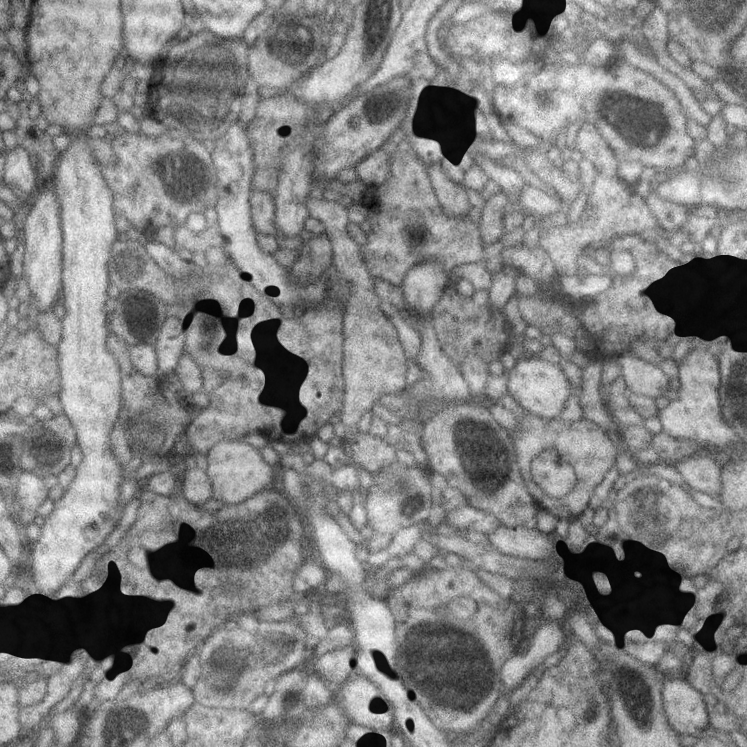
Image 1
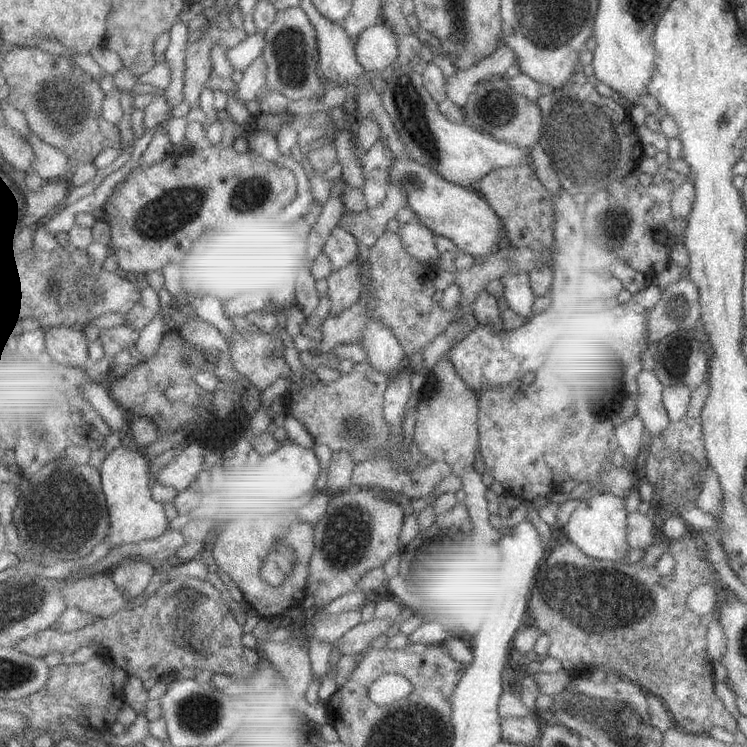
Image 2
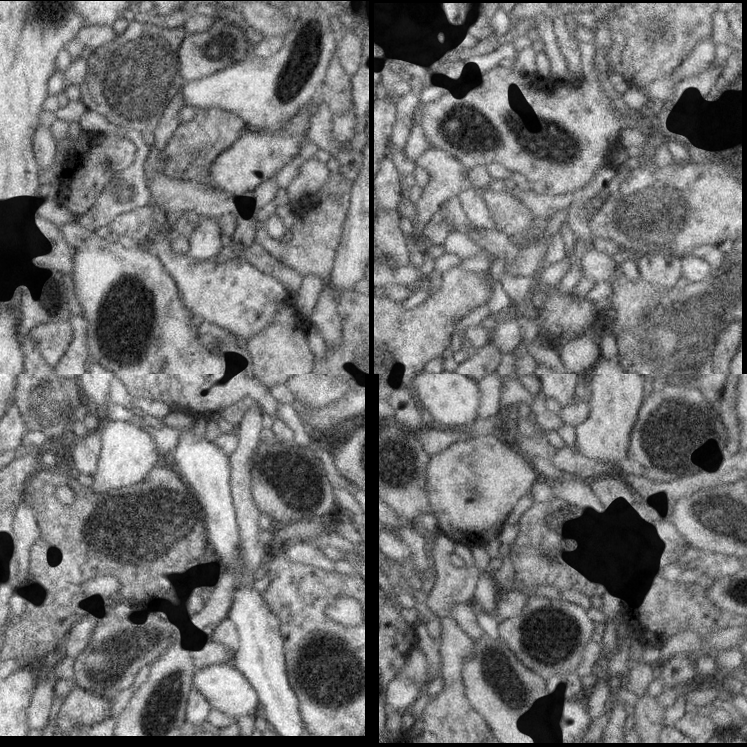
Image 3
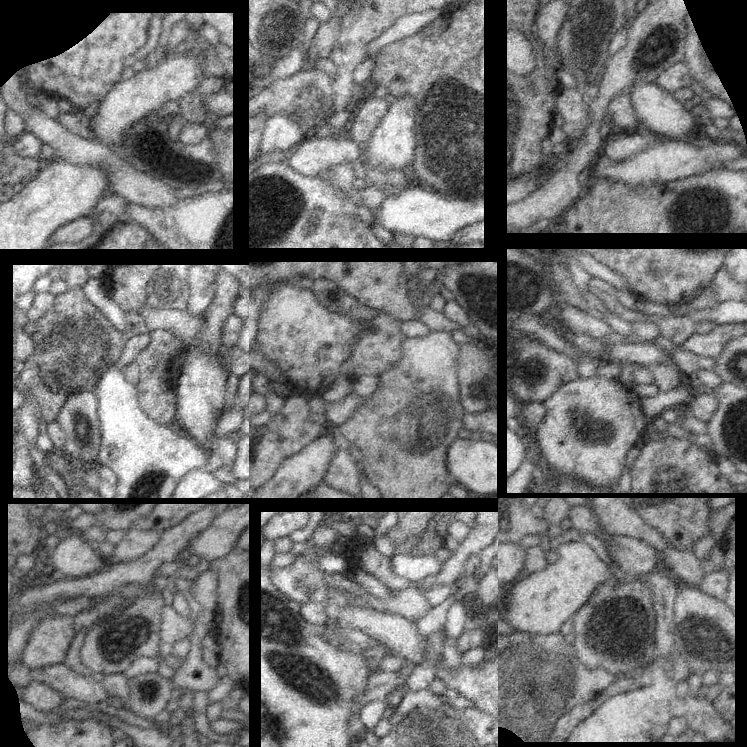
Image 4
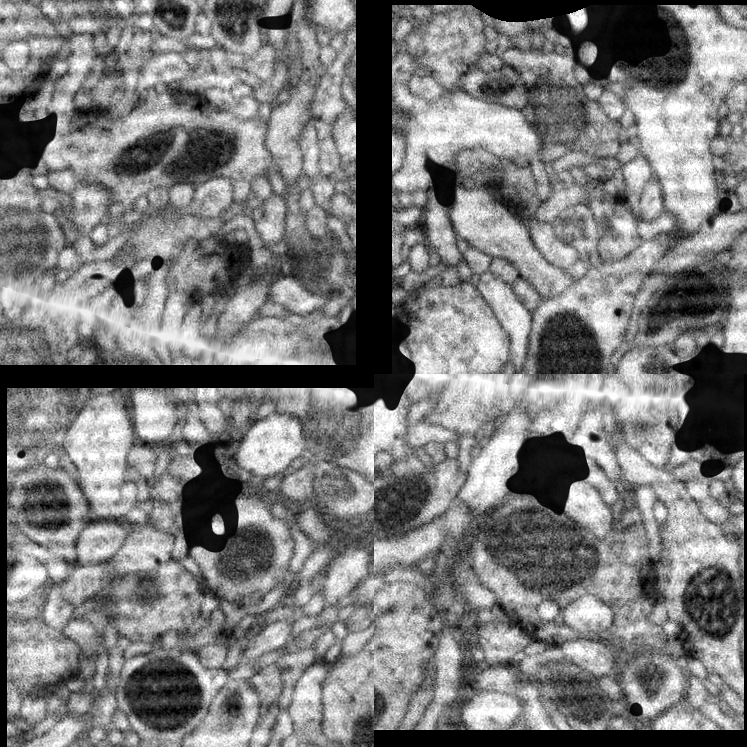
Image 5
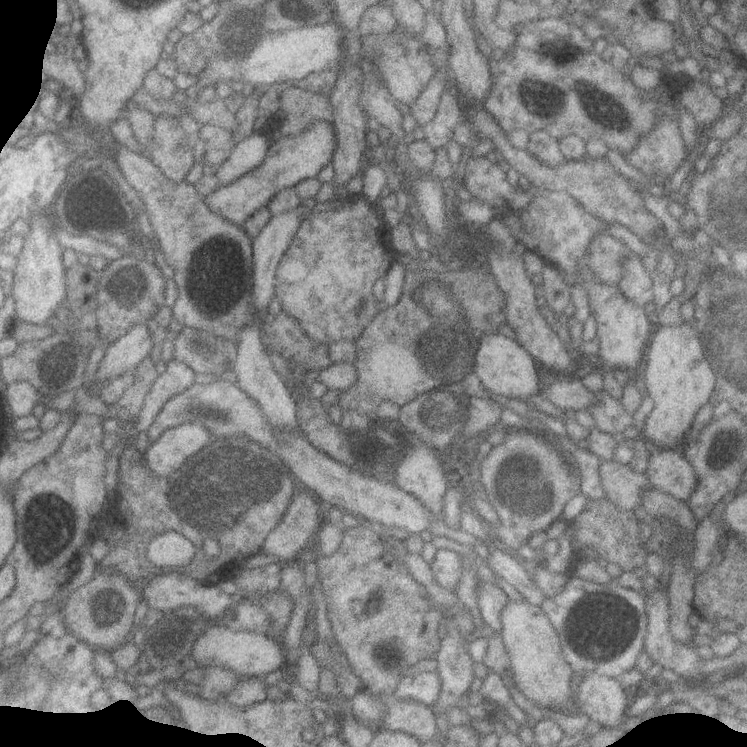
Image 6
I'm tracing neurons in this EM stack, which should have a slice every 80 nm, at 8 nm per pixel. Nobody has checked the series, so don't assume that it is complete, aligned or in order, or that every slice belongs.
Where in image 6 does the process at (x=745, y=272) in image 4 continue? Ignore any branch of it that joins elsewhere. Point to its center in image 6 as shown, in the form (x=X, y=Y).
(x=423, y=688)

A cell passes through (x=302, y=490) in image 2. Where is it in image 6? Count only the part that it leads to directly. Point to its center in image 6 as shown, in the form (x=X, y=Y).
(x=502, y=368)

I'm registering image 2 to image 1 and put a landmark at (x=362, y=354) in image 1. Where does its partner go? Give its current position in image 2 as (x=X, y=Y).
(x=455, y=424)

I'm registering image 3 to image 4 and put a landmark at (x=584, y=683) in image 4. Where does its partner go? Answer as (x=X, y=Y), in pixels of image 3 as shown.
(x=705, y=385)

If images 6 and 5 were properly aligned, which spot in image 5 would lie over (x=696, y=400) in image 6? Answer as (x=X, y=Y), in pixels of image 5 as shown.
(x=83, y=462)

